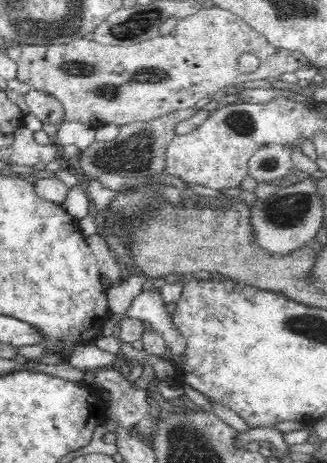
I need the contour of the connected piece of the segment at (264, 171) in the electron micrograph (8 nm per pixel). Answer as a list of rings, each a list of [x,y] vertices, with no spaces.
[[[278,144],[261,146],[248,162],[248,173],[257,183],[277,183],[294,167],[291,150]]]

